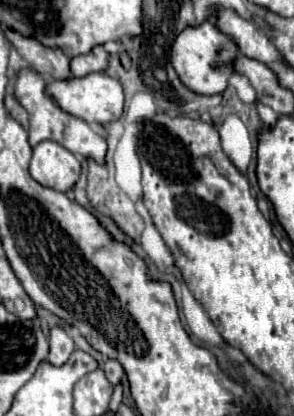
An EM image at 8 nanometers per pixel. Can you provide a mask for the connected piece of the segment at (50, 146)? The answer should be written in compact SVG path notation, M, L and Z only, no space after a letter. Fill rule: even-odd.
M44 140L34 146L30 174L42 186L66 192L76 184L80 176L80 162L58 142Z

